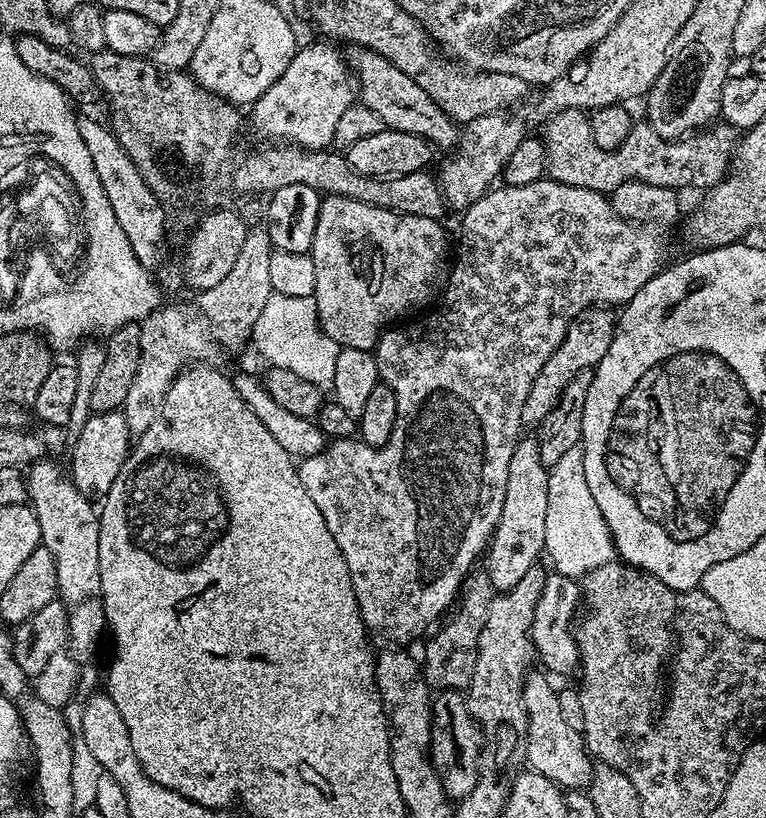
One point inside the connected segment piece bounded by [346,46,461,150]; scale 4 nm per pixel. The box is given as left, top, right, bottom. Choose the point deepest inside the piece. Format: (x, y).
(403, 106)

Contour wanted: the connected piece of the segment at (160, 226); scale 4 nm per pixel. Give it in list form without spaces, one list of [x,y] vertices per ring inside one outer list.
[[[83,114],[77,115],[76,121],[78,134],[82,134],[86,150],[90,150],[90,162],[94,162],[98,182],[102,182],[102,190],[106,190],[106,198],[114,210],[114,218],[118,218],[118,226],[122,226],[122,234],[129,239],[138,262],[142,262],[144,268],[156,270],[164,260],[164,223],[168,220],[165,205],[152,193],[150,186],[142,182],[142,174],[138,174],[138,168],[130,162],[130,154],[122,150],[107,123],[99,124],[94,117]]]

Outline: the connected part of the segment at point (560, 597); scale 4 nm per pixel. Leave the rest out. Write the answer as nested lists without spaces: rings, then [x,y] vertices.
[[[555,570],[545,575],[542,595],[538,598],[538,606],[534,608],[532,641],[536,647],[539,663],[544,663],[543,667],[553,677],[568,676],[571,672],[573,675],[580,667],[580,651],[576,645],[574,621],[577,619],[581,604],[582,588],[573,577],[563,576],[561,572]]]

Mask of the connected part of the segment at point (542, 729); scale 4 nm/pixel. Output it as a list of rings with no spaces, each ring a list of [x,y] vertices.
[[[533,670],[524,680],[522,698],[528,719],[526,734],[526,764],[529,769],[554,782],[561,790],[584,790],[592,781],[593,757],[584,742],[581,729],[570,726],[558,706],[558,691],[543,671]]]

